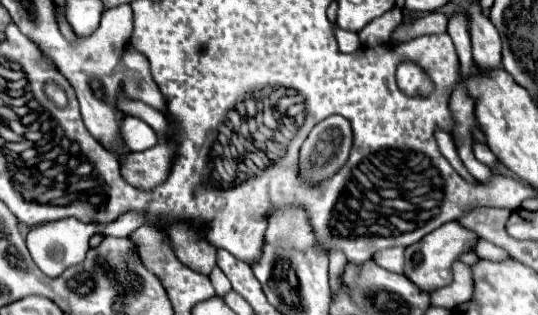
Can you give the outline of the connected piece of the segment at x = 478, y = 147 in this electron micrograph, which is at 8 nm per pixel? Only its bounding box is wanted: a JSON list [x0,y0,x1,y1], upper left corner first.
[472,142,496,168]

